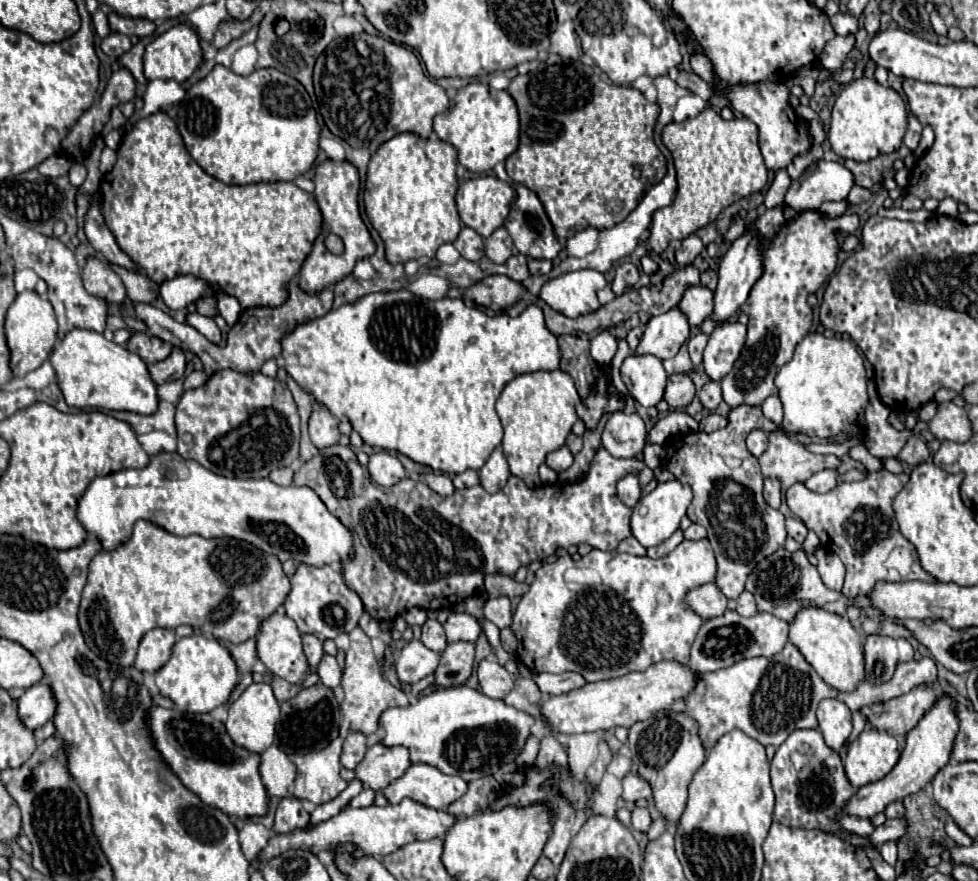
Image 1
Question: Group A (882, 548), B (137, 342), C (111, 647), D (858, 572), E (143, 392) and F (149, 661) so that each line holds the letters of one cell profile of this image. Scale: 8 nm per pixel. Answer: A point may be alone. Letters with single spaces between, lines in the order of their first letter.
A D
B
C
E
F

